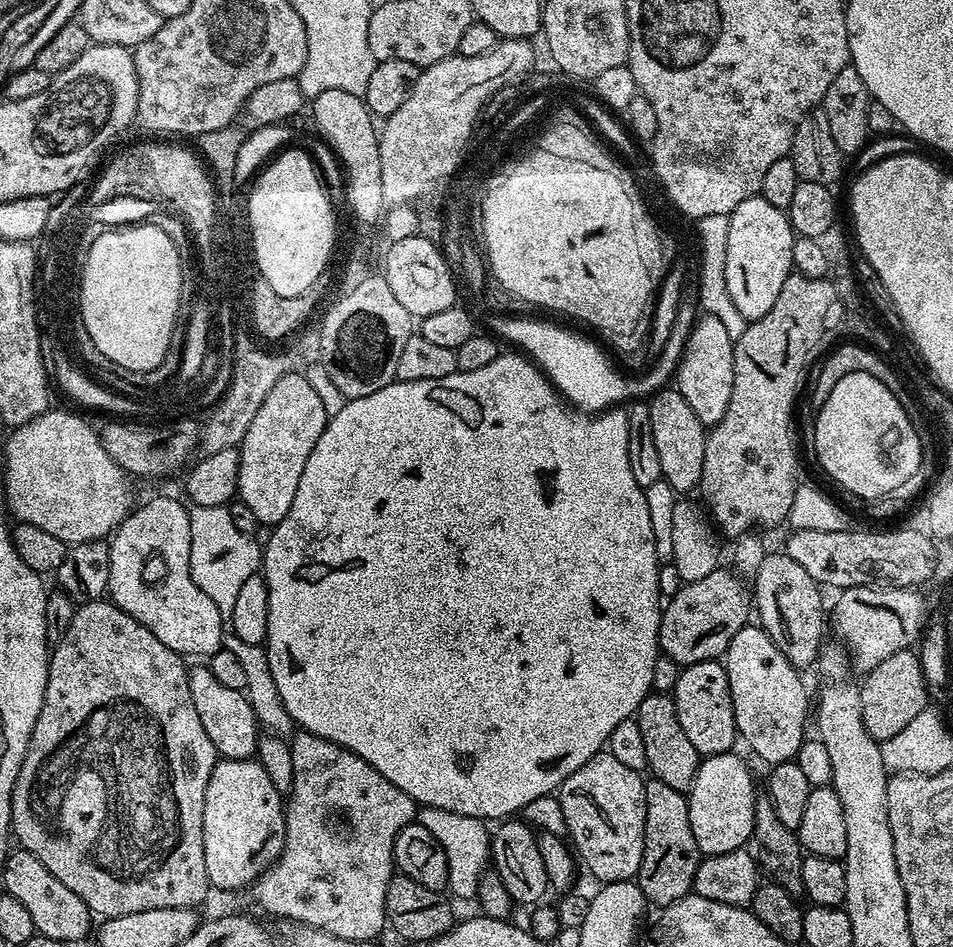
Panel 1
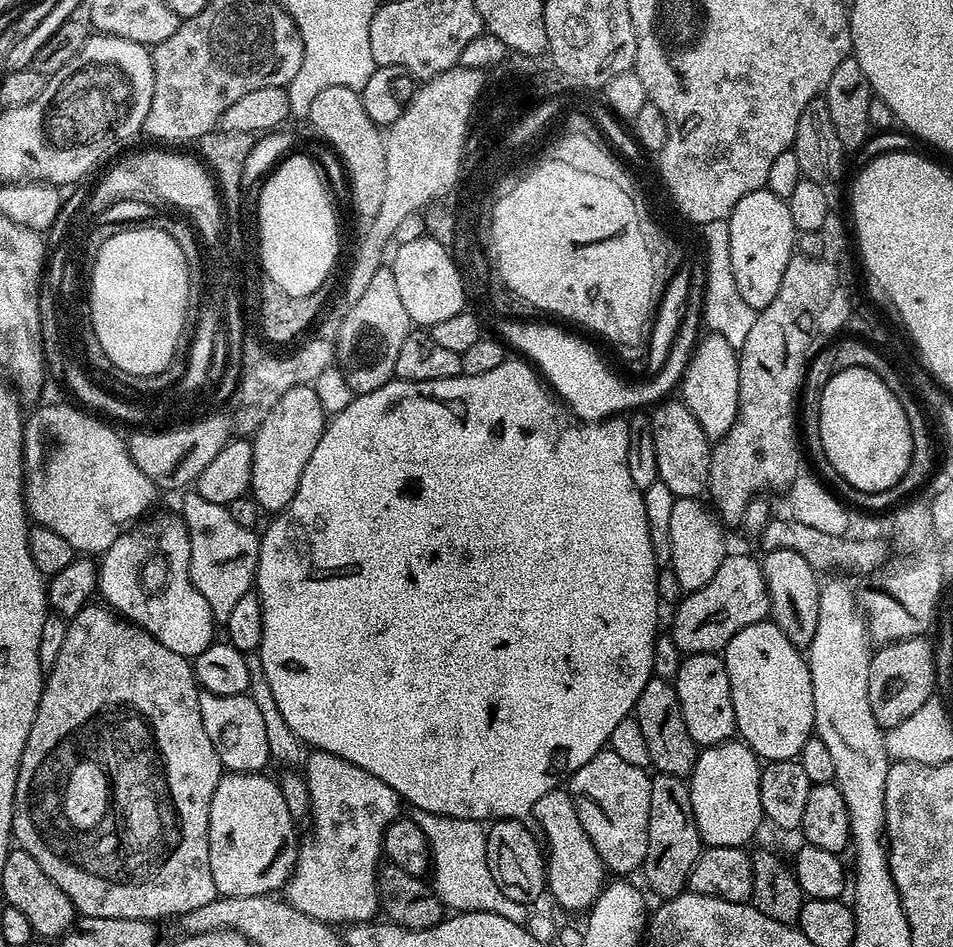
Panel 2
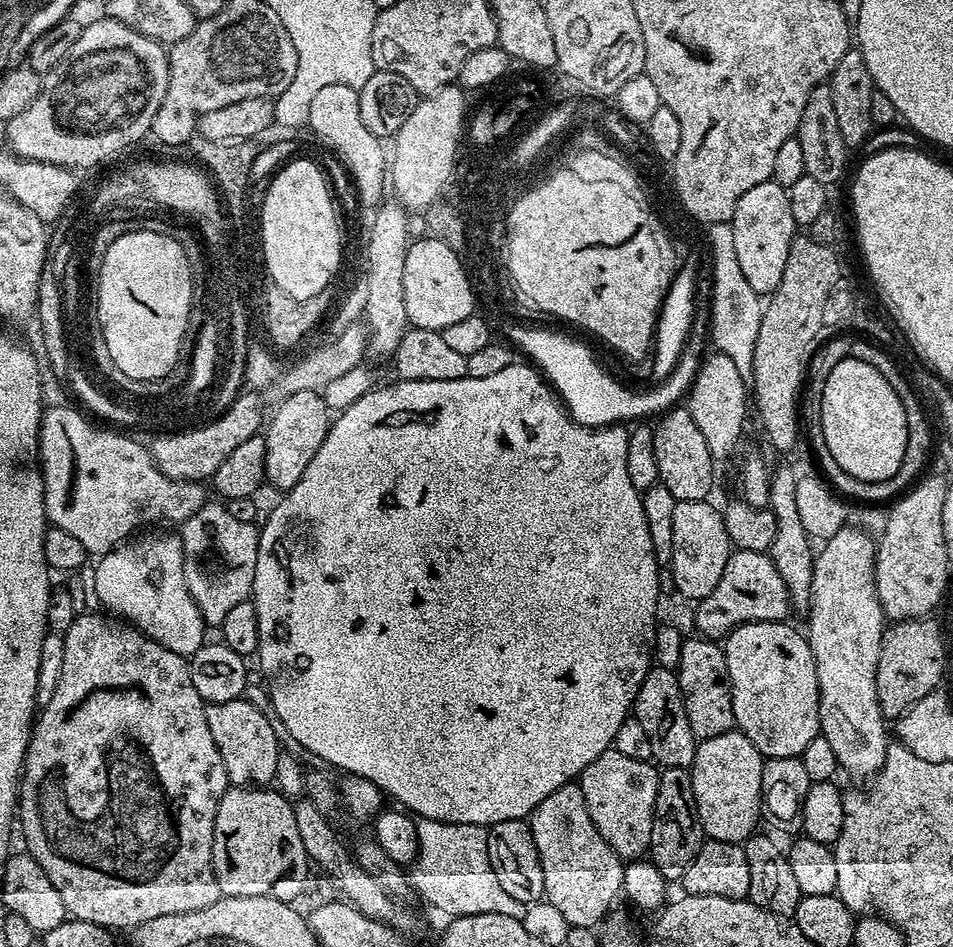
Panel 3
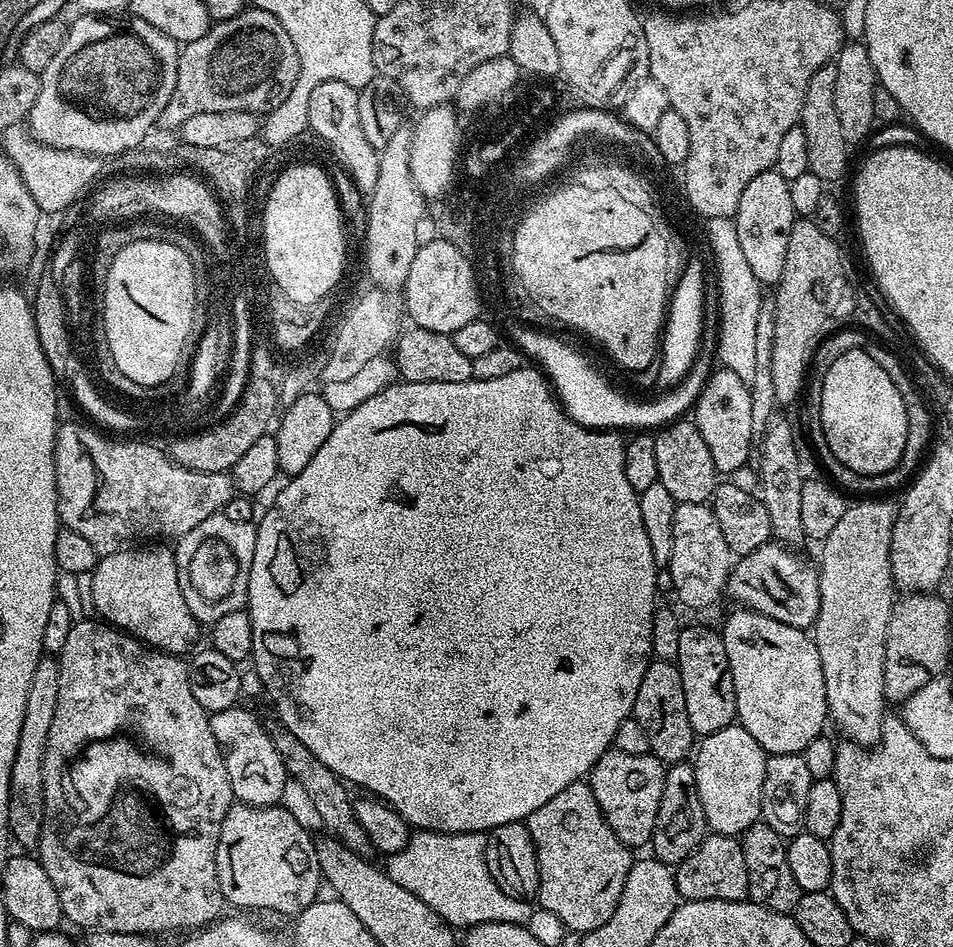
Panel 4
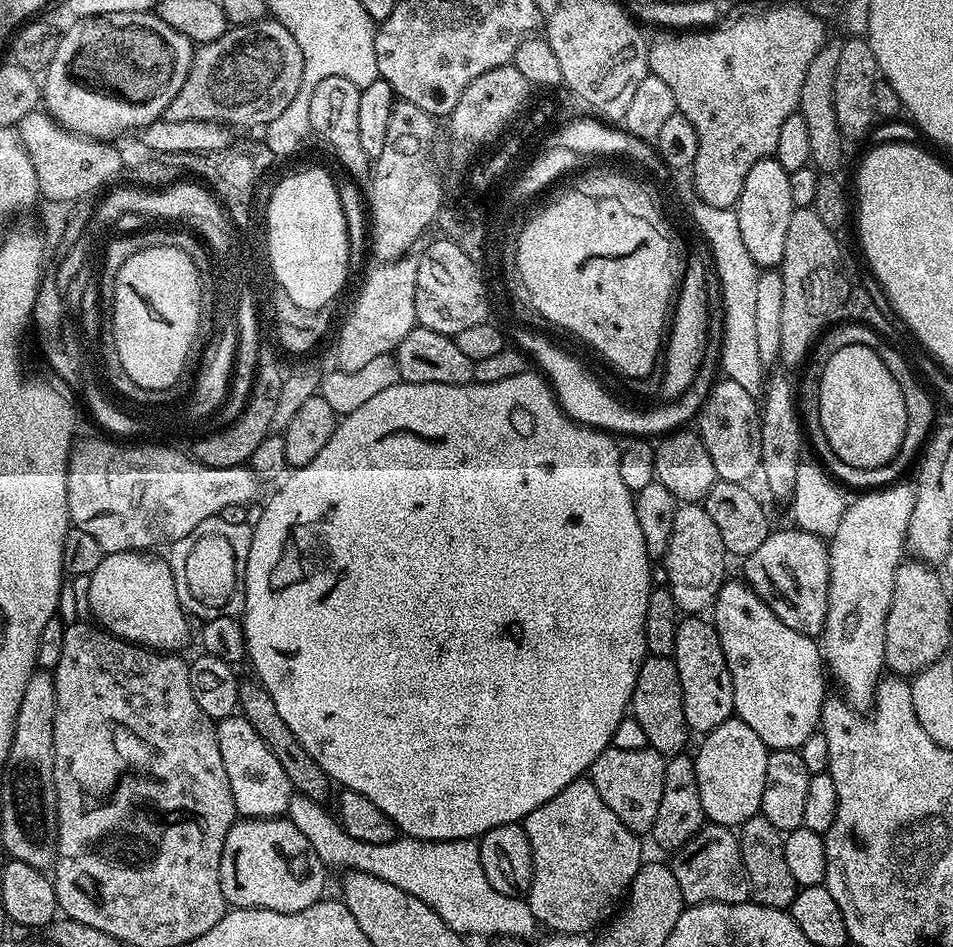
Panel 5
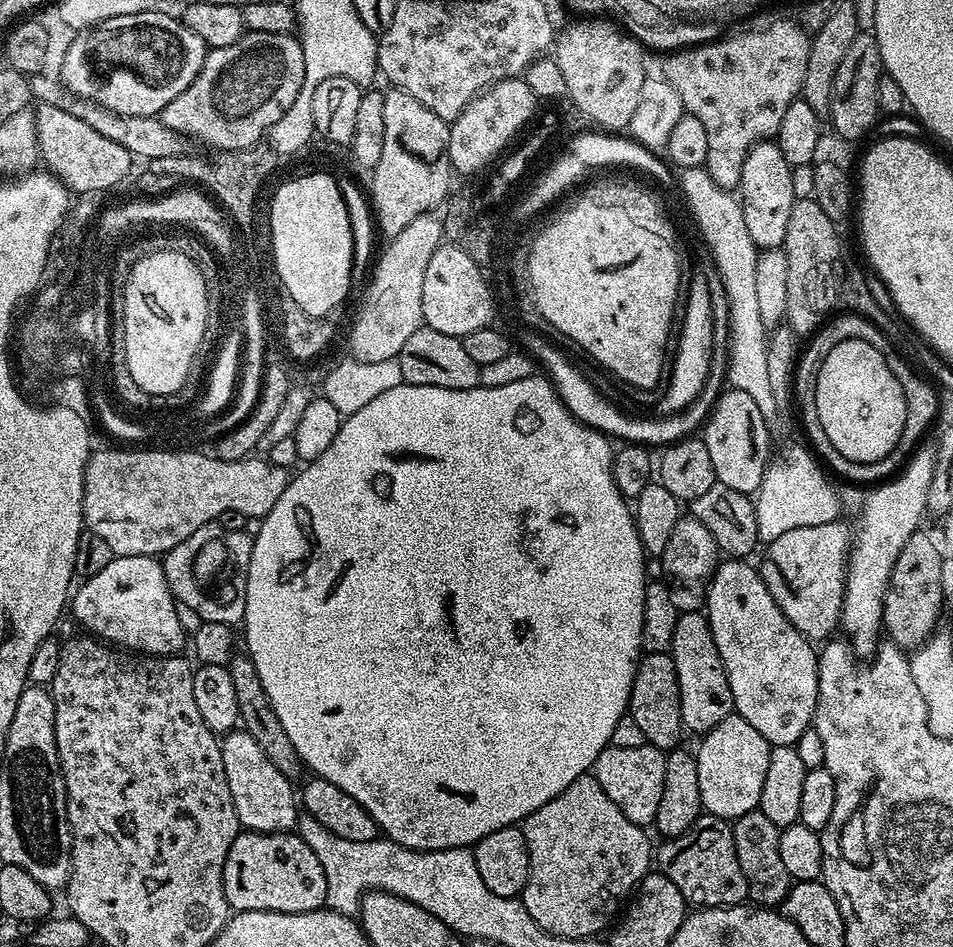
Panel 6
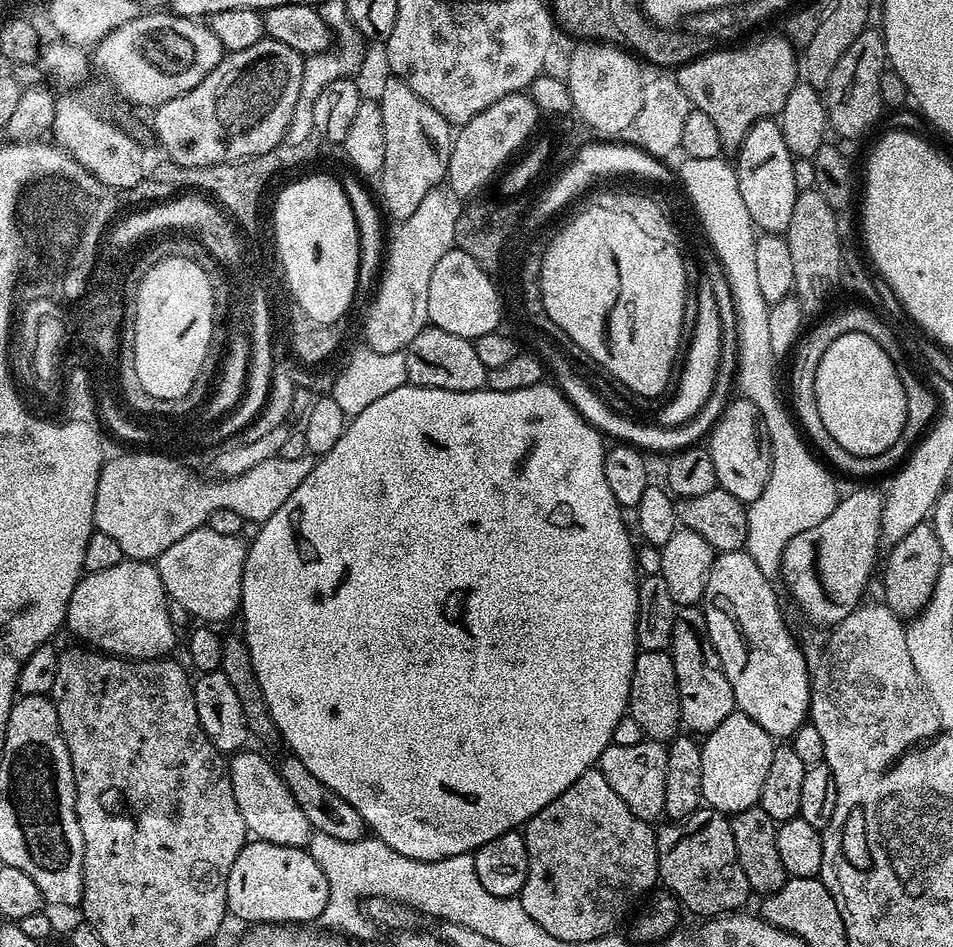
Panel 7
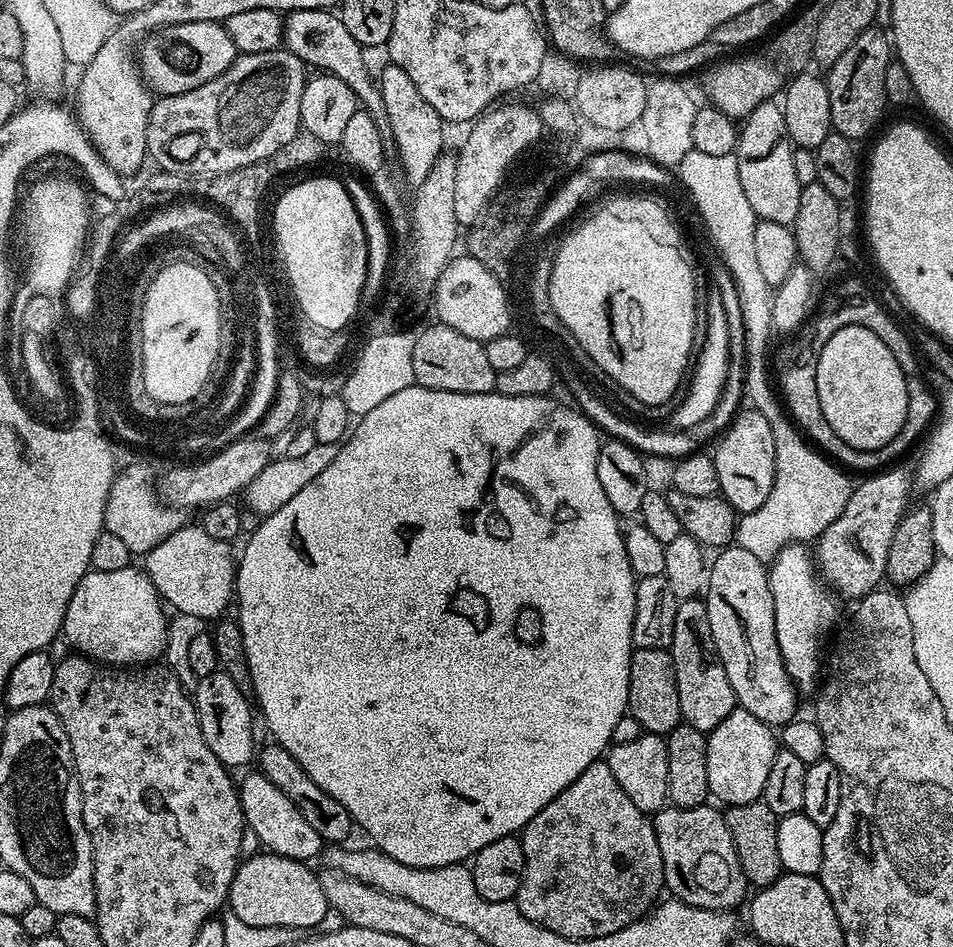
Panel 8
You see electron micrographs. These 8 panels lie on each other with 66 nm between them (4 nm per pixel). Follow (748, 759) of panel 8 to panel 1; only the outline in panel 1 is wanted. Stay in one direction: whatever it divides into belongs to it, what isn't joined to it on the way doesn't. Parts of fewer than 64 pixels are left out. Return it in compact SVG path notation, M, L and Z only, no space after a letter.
M731 751L703 757L692 789L686 794L690 830L694 830L694 842L698 842L698 850L704 856L738 850L753 839L758 791L747 762L736 755L735 751Z

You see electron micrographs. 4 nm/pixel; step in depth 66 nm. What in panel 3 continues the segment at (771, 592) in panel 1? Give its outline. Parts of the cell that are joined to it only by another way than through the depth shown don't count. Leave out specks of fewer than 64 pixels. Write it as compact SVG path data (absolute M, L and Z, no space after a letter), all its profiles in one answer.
M780 468L771 473L769 482L768 508L776 519L776 537L770 549L770 555L782 582L786 582L788 598L793 609L807 609L812 602L812 562L814 559L813 541L802 526L802 517L798 515L798 493L801 485L796 485L796 472L792 468Z

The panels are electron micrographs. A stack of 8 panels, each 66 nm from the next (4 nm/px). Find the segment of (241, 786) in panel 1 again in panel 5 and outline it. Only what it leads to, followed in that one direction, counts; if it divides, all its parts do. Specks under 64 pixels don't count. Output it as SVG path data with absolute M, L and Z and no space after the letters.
M286 818L271 820L237 819L226 834L226 846L222 846L220 855L220 881L225 901L234 908L261 908L279 912L297 912L314 906L325 895L324 872L326 866L314 854L314 846L306 842L298 826Z

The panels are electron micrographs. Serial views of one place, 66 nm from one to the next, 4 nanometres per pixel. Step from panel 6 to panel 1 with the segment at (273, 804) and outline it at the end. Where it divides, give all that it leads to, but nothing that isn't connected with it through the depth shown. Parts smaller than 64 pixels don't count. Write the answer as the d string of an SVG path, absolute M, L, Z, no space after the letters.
M208 666L192 668L188 674L190 698L194 698L194 710L202 718L210 742L214 742L217 753L229 760L250 760L256 756L256 746L262 735L262 728L256 722L256 715L247 696L238 689L227 689L218 682Z

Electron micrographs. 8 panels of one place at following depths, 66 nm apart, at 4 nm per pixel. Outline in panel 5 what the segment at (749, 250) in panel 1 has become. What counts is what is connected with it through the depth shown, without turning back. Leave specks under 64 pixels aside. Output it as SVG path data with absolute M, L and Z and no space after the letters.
M774 158L754 162L750 174L746 174L746 182L742 182L742 194L734 206L746 250L750 250L750 258L754 258L761 269L775 269L782 262L782 254L786 250L786 230L790 230L794 211L788 174Z

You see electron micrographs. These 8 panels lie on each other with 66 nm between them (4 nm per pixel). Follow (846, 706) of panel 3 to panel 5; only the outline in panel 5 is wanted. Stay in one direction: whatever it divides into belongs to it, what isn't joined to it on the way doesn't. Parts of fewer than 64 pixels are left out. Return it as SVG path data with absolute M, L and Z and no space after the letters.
M897 482L891 486L885 486L879 490L868 490L856 501L849 503L842 514L842 522L838 522L838 530L830 537L828 544L828 561L830 562L830 578L828 579L828 609L826 610L826 622L822 633L822 655L830 669L830 676L836 679L836 684L841 688L843 699L848 701L851 708L857 710L871 709L876 699L876 686L882 679L885 671L884 662L884 635L886 634L886 614L890 610L890 602L894 594L894 582L896 581L896 571L898 566L906 556L906 541L908 539L908 527L910 526L910 514L914 514L914 498L916 497L915 487L911 483Z

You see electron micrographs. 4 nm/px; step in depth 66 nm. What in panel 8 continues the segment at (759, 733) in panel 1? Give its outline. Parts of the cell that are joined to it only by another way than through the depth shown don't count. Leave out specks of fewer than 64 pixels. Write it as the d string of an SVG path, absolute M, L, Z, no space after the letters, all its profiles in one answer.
M729 546L715 553L716 561L711 561L706 572L706 594L704 605L710 618L710 634L720 655L722 666L726 670L726 678L730 678L730 686L734 686L736 703L739 707L750 710L754 718L769 726L789 724L797 715L796 696L798 689L786 674L786 666L782 662L782 654L778 650L778 638L774 630L774 598L770 594L768 568L765 561L754 558L750 550L742 550L739 546Z

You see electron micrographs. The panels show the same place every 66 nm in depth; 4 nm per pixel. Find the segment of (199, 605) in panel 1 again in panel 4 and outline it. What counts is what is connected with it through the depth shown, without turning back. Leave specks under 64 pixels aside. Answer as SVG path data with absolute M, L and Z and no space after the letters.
M128 546L97 559L90 573L95 615L121 632L143 640L149 648L173 654L191 653L192 643L199 638L202 625L190 614L186 598L182 598L175 551L171 547L144 547L148 546Z

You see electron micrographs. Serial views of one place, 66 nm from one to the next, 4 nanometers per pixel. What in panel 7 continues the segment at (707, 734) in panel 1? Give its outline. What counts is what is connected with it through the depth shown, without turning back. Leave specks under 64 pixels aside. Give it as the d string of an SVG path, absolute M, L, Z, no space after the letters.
M681 607L674 618L674 634L670 655L674 662L674 674L678 674L678 698L680 699L680 722L689 733L707 734L713 732L718 722L726 722L731 712L737 711L734 690L730 690L730 678L722 670L722 662L718 658L718 650L714 650L714 642L710 642L710 634L706 626L706 618L699 607Z

